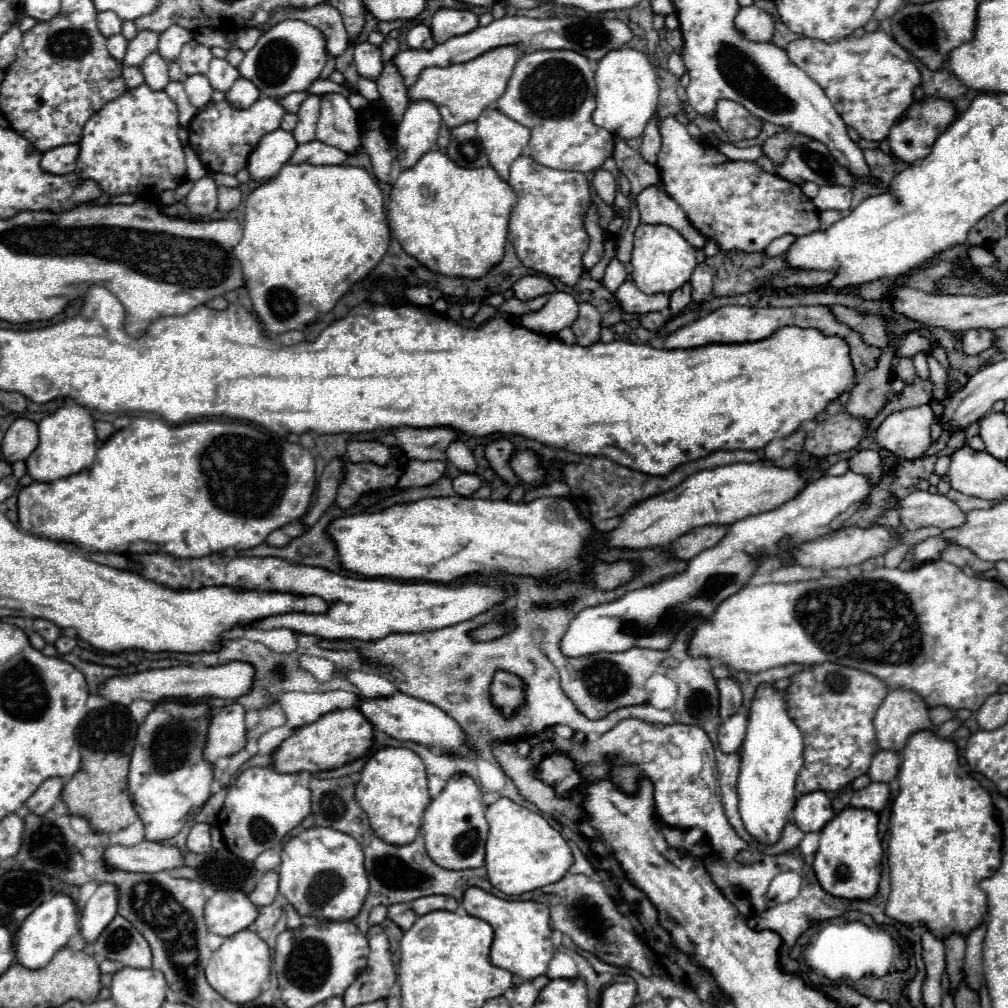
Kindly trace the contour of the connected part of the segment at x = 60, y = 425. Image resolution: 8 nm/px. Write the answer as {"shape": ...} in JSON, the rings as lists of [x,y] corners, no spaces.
{"shape":[[[79,404],[61,406],[55,414],[39,422],[39,444],[25,460],[27,474],[37,482],[53,482],[89,470],[95,460],[95,450],[97,450],[95,442],[97,436],[95,436],[91,414]]]}

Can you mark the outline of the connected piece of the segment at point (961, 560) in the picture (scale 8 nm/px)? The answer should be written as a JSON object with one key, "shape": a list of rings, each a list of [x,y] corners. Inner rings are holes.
{"shape":[[[947,542],[945,550],[941,552],[939,558],[945,560],[945,562],[955,564],[955,566],[959,566],[959,568],[963,568],[963,566],[971,566],[975,572],[985,572],[985,570],[989,570],[989,568],[995,566],[993,562],[979,560],[979,558],[977,558],[969,548],[959,546],[959,544],[955,544],[955,542]]]}

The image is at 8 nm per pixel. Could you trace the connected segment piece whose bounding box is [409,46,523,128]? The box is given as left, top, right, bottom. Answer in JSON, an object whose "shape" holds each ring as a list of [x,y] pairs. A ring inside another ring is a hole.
{"shape":[[[503,46],[503,48],[489,50],[479,58],[463,64],[451,64],[445,68],[439,66],[423,68],[417,82],[409,86],[409,102],[417,102],[417,100],[433,102],[443,122],[449,128],[461,126],[465,122],[475,122],[487,106],[495,104],[499,96],[503,96],[507,80],[511,78],[511,72],[515,68],[515,60],[519,60],[521,54],[523,54],[521,48]]]}

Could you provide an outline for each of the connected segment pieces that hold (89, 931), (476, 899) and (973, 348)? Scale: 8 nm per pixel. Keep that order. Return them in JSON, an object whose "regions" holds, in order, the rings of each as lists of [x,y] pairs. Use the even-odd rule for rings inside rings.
{"regions":[[[[101,884],[89,902],[81,908],[79,930],[85,942],[95,942],[99,932],[113,920],[117,914],[117,892],[113,884]]],[[[469,888],[463,898],[463,908],[471,916],[481,918],[493,926],[495,938],[491,944],[491,962],[495,966],[509,970],[523,980],[533,980],[547,974],[555,946],[551,942],[549,908],[545,904],[533,900],[501,900],[481,888]]],[[[987,328],[967,330],[967,332],[963,334],[963,352],[975,356],[975,354],[983,352],[985,348],[989,348],[989,346],[993,344],[993,340],[995,340],[995,336],[993,336],[993,332],[987,330]]]]}

